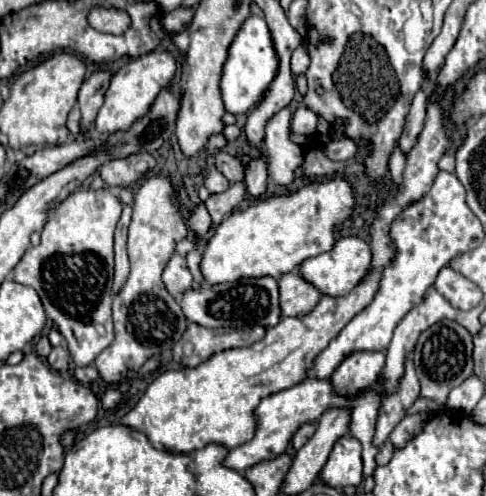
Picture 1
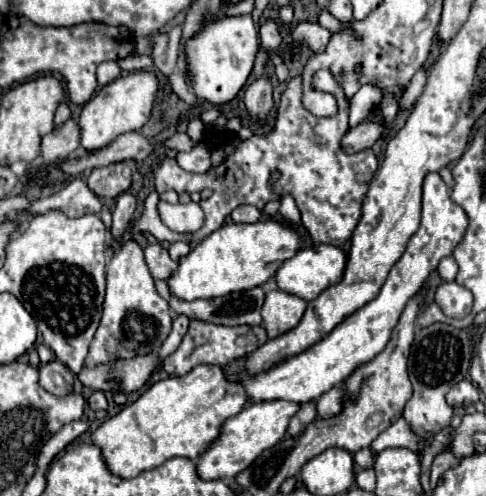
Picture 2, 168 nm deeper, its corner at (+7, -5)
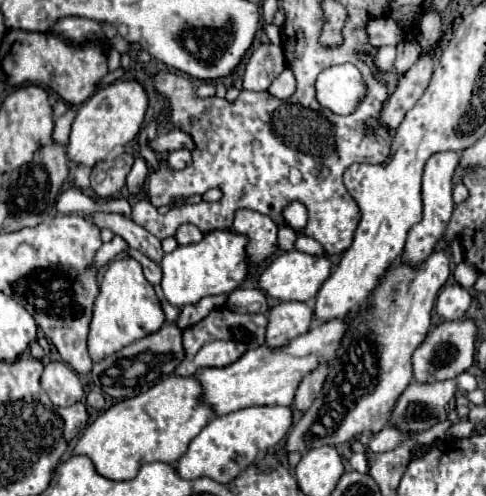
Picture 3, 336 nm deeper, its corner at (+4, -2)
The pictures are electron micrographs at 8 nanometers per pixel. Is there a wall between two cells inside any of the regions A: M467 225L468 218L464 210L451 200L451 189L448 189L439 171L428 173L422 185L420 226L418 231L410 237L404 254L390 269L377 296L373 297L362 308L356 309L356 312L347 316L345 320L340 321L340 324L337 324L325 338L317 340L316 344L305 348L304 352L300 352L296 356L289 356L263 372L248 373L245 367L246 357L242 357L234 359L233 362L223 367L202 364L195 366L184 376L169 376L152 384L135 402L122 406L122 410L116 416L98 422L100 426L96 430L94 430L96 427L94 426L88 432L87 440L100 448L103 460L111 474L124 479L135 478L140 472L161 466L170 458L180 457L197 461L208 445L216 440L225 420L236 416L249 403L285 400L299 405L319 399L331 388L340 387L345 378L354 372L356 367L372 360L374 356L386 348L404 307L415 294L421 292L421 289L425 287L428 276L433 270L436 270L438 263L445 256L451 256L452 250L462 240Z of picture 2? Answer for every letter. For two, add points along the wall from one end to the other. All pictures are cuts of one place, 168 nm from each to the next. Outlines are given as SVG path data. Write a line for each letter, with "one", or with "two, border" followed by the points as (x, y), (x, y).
A: two, border (223, 367), (223, 375), (230, 381), (241, 385), (248, 403)

